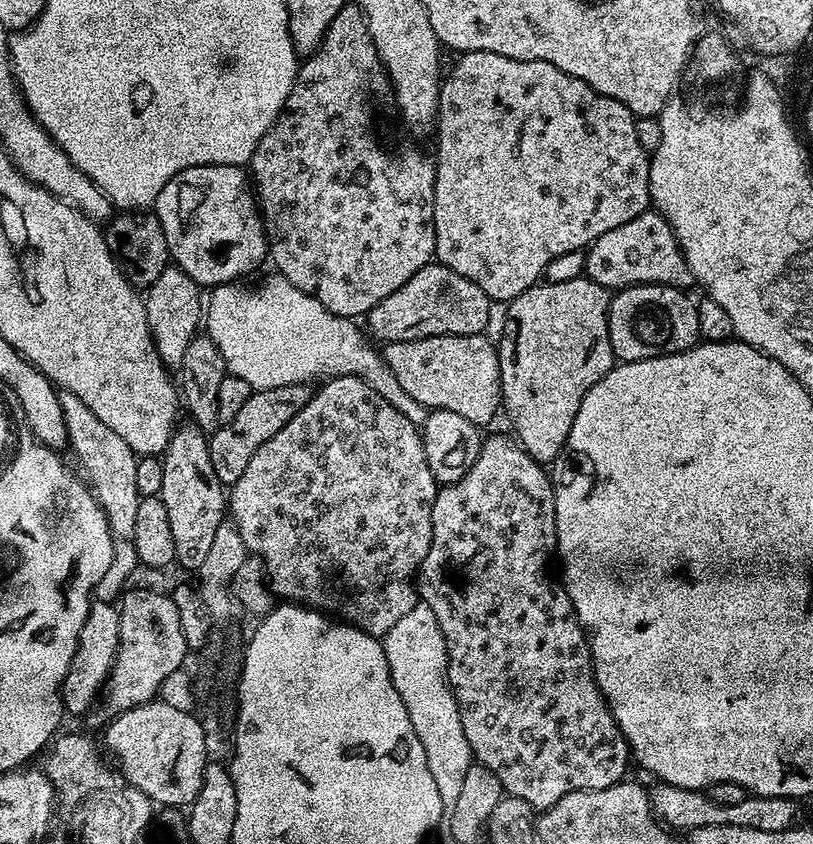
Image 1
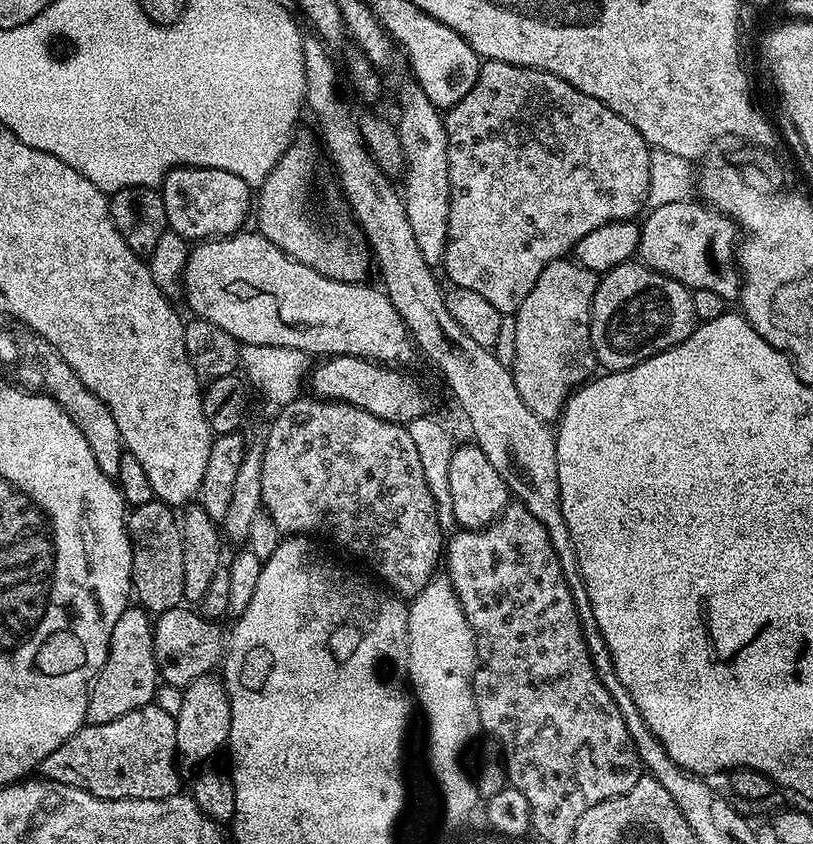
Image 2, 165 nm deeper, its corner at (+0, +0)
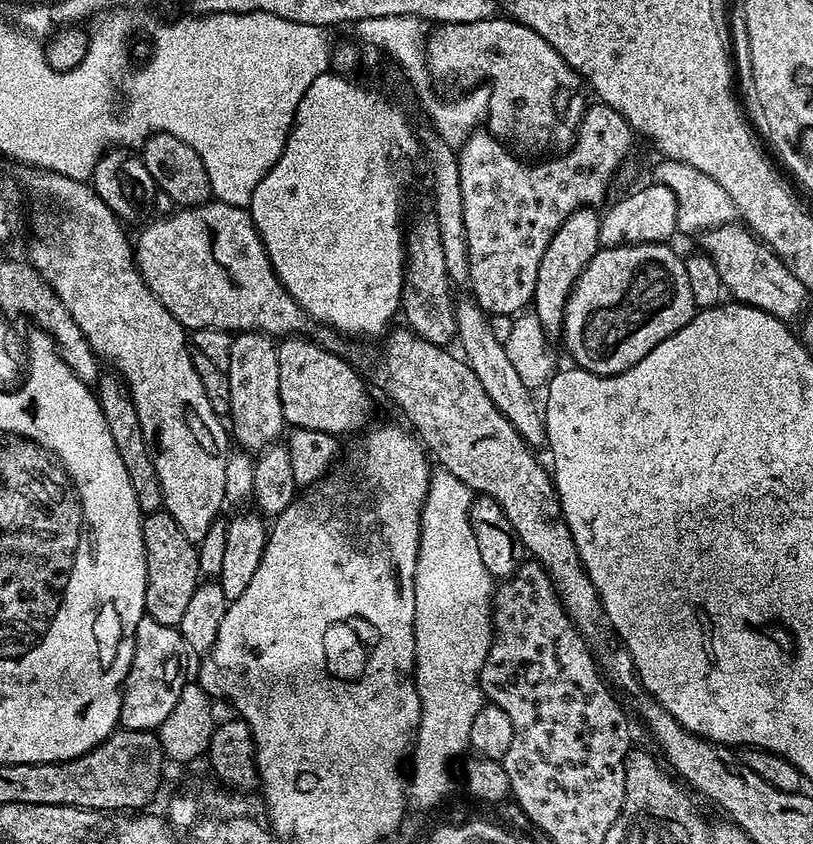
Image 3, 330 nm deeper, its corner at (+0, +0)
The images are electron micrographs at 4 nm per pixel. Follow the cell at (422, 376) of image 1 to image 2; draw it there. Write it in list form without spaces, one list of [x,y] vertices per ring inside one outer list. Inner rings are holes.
[[[333,356],[319,361],[311,369],[310,382],[321,400],[338,400],[353,404],[382,418],[386,422],[408,425],[411,420],[425,415],[424,396],[416,389],[416,384],[408,380],[404,370],[397,370],[387,364],[377,364],[375,360],[363,360],[360,356]]]

